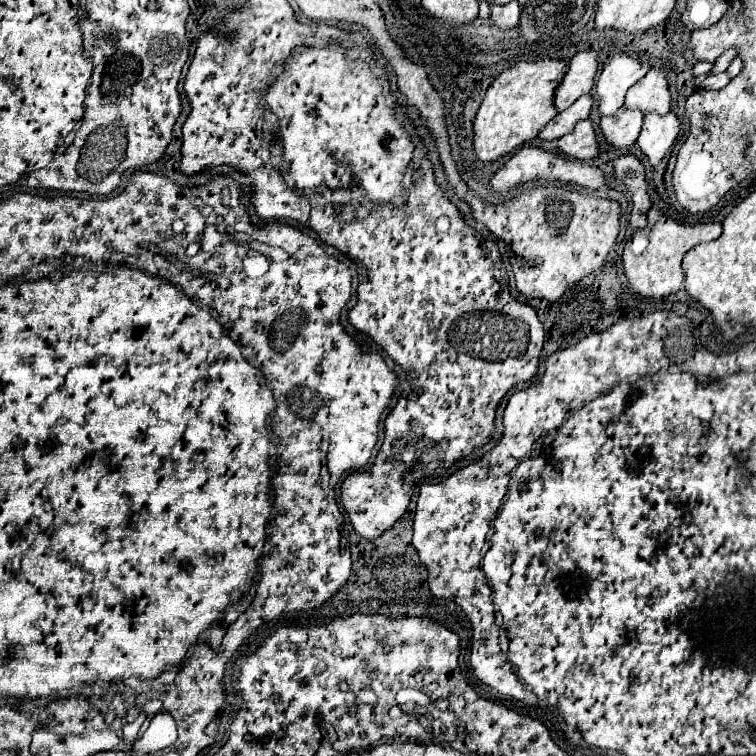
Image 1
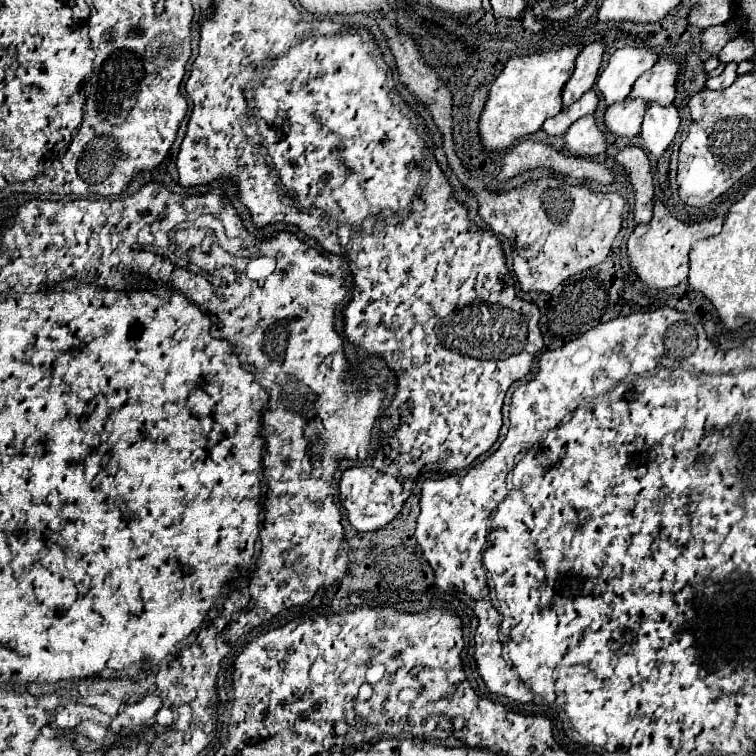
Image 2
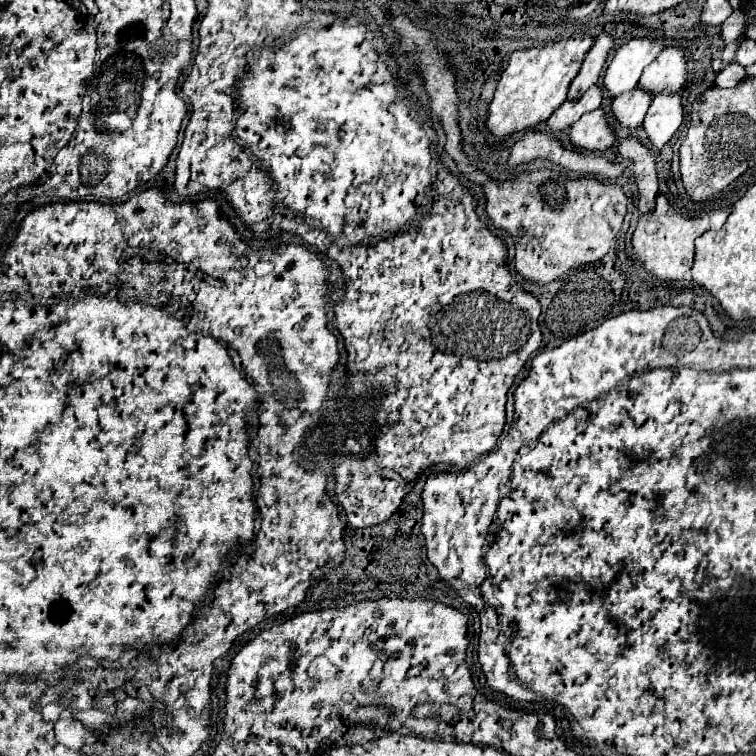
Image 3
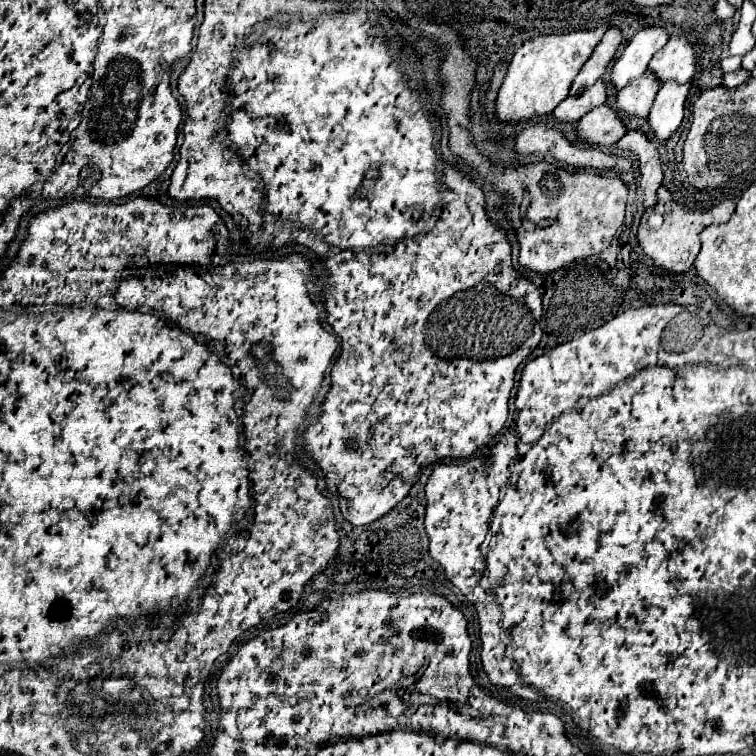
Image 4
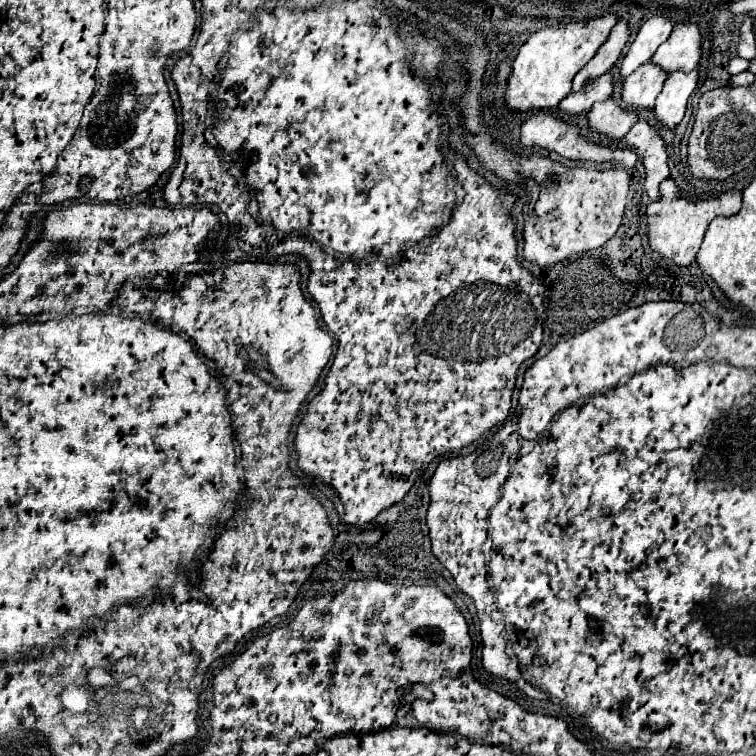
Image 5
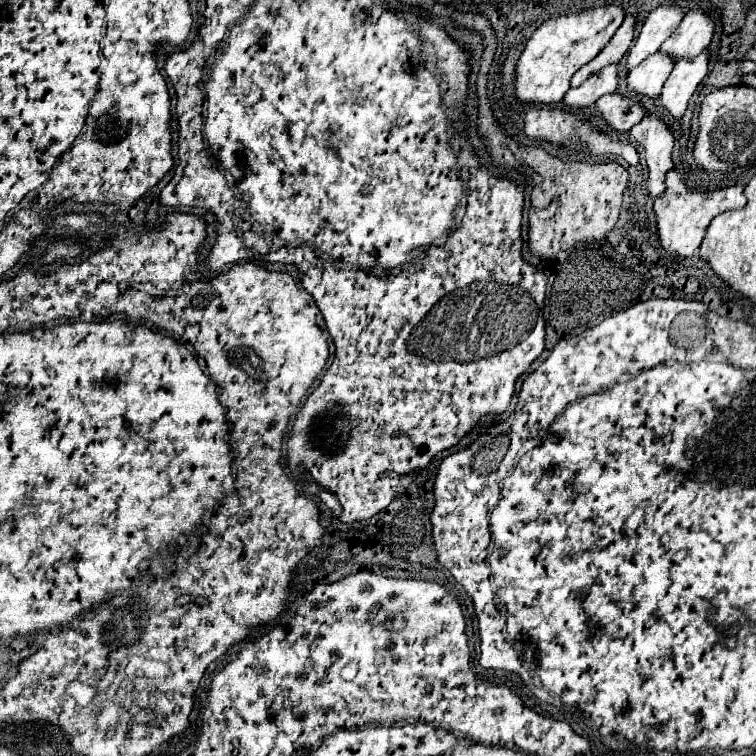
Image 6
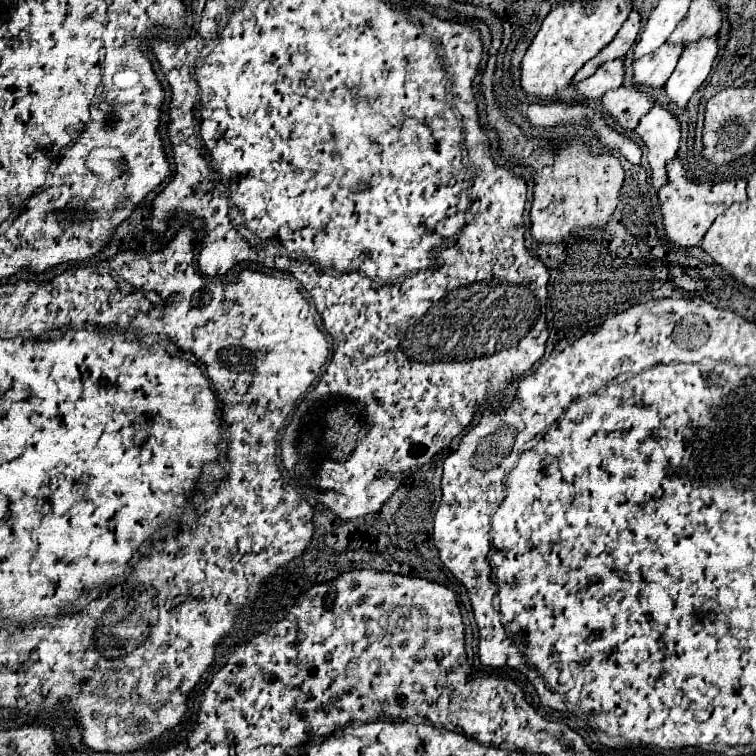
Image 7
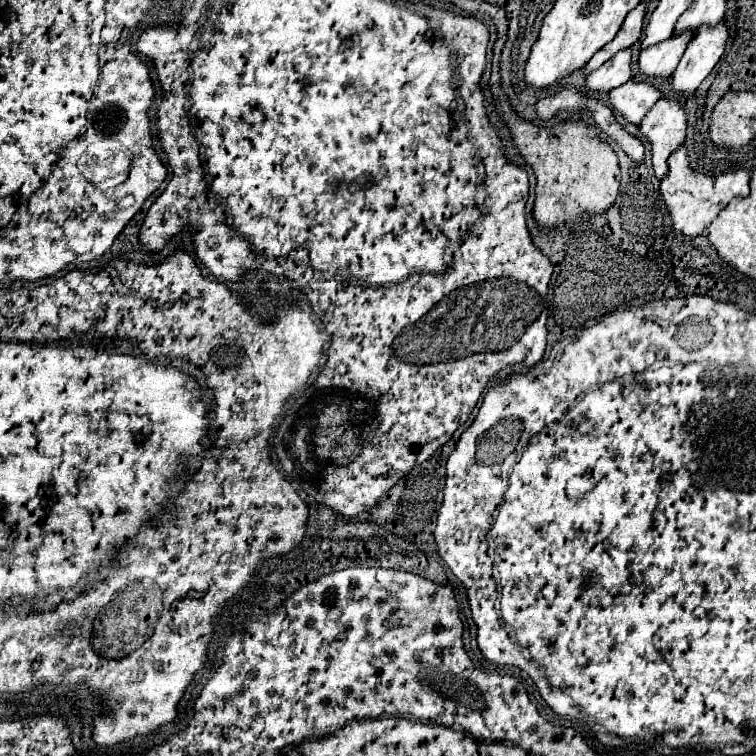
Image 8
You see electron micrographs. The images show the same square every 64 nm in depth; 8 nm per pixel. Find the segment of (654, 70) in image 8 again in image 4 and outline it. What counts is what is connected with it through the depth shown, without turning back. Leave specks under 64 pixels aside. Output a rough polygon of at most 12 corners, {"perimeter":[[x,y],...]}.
{"perimeter":[[646,72],[618,92],[616,106],[646,118],[660,84]]}

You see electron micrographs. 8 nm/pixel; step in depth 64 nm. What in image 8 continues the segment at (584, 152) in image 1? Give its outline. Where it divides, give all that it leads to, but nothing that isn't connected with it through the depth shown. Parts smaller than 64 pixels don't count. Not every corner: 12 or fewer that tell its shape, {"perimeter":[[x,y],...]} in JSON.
{"perimeter":[[626,82],[608,92],[608,102],[638,126],[658,102],[648,82]]}

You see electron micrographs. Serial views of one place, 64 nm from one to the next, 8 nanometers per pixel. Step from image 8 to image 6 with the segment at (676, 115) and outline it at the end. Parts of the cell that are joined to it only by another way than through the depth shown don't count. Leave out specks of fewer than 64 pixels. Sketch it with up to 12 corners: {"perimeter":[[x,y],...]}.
{"perimeter":[[644,116],[628,140],[644,152],[652,198],[672,170],[672,132]]}

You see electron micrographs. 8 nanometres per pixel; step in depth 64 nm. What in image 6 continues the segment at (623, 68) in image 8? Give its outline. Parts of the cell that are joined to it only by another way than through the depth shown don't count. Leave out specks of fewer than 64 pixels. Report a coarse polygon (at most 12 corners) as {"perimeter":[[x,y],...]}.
{"perimeter":[[606,66],[582,86],[570,88],[564,104],[574,110],[592,106],[618,86],[618,68]]}

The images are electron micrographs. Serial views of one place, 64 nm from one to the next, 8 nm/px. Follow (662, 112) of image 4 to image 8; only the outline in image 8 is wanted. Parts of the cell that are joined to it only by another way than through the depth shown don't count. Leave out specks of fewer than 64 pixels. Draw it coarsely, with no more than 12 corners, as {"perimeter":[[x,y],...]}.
{"perimeter":[[726,22],[702,26],[670,78],[676,94],[694,94],[720,60]]}

